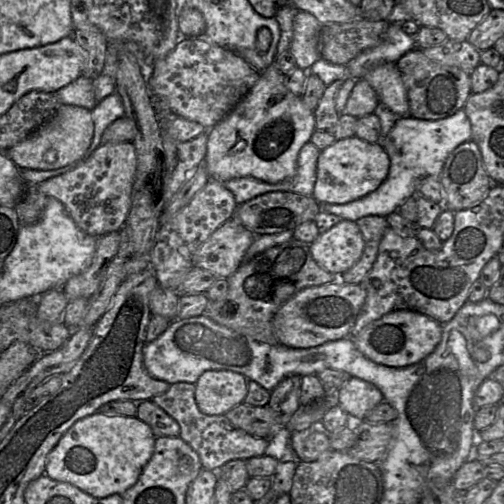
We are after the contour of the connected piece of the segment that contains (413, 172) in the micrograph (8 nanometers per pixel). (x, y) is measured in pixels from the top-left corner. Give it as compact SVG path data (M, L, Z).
M379 102L373 114L380 120L381 145L390 159L387 178L375 191L360 199L346 204L321 204L320 211L355 222L366 216L387 217L398 211L408 198L418 196L418 184L422 178L427 176L439 178L449 154L457 146L472 138L471 123L464 108L446 118L425 120L411 116L399 117L385 104Z

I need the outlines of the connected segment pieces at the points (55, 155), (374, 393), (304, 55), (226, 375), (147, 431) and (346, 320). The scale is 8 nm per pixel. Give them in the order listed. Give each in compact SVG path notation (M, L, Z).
M61 105L49 121L10 148L8 156L19 169L56 170L82 161L93 135L94 122L90 110L75 105Z
M349 377L339 388L338 405L351 417L352 424L365 420L366 416L384 401L382 392L372 383Z
M298 11L293 22L293 39L289 51L296 65L306 71L320 58L320 30L322 24L307 11Z
M208 370L195 383L195 401L206 415L225 415L244 402L249 380L229 370Z
M98 411L75 422L62 436L47 457L45 475L53 480L71 484L95 498L122 495L137 482L153 455L155 440L156 436L150 426L139 418L105 415Z
M340 279L304 288L277 310L273 317L274 333L279 344L303 349L350 337L365 301L366 291L362 284L345 284Z

